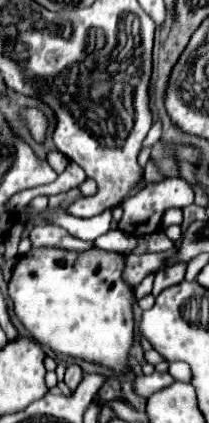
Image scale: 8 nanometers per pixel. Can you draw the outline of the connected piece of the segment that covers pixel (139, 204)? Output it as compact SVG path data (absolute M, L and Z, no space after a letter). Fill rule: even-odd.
M163 179L159 183L147 183L135 197L125 199L125 203L121 205L125 213L123 213L121 221L117 223L117 229L123 231L125 235L135 235L135 237L151 235L159 229L161 217L167 209L171 209L171 207L183 209L191 203L193 203L193 189L185 179Z

